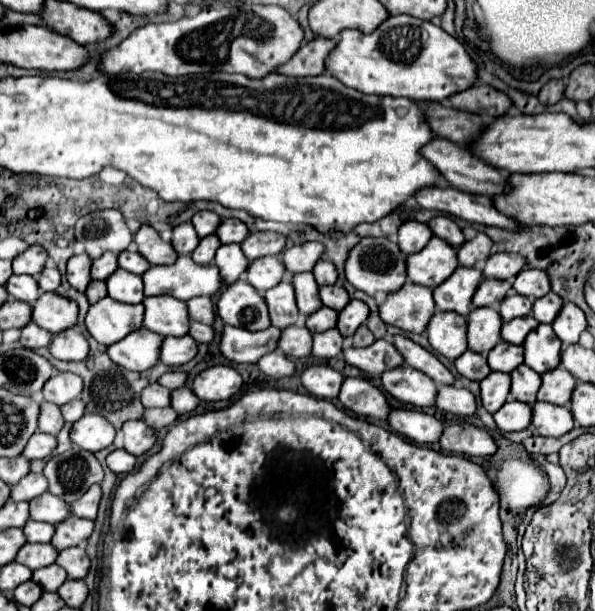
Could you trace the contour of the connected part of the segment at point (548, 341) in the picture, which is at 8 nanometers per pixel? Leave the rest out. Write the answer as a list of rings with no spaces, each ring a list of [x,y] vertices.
[[[540,324],[538,330],[532,330],[528,338],[522,342],[524,346],[524,364],[538,374],[552,370],[560,362],[560,348],[562,342],[552,332],[552,326]]]

